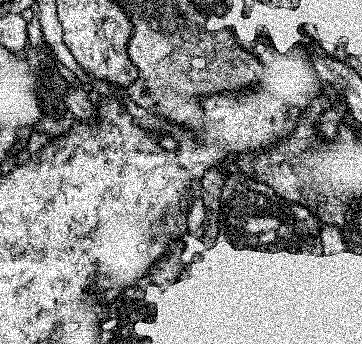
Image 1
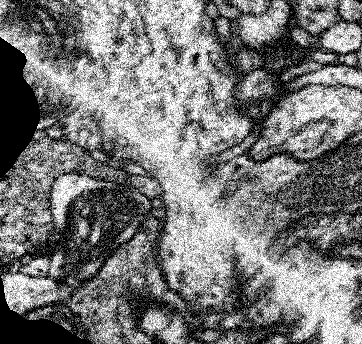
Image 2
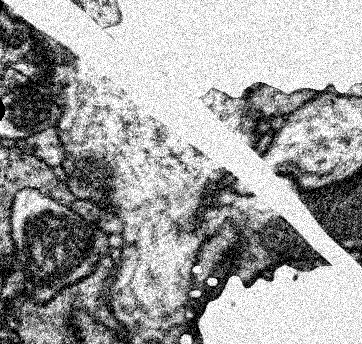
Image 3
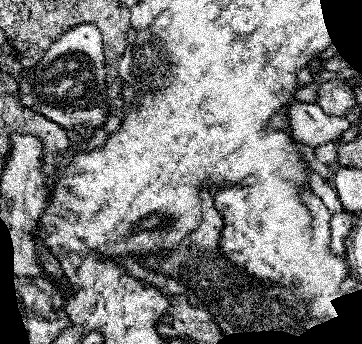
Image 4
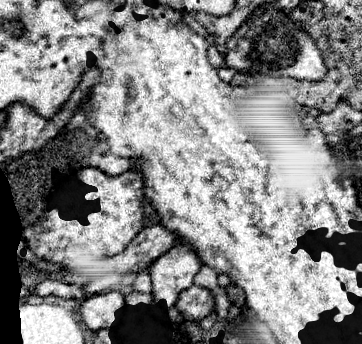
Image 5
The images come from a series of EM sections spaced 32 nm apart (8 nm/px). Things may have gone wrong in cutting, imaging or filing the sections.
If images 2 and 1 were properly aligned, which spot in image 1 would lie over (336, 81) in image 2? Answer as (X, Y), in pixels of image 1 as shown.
(55, 23)

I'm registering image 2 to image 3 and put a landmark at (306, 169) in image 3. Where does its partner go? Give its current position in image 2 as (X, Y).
(295, 148)

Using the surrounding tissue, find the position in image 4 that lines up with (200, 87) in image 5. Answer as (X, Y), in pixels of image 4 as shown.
(132, 147)

